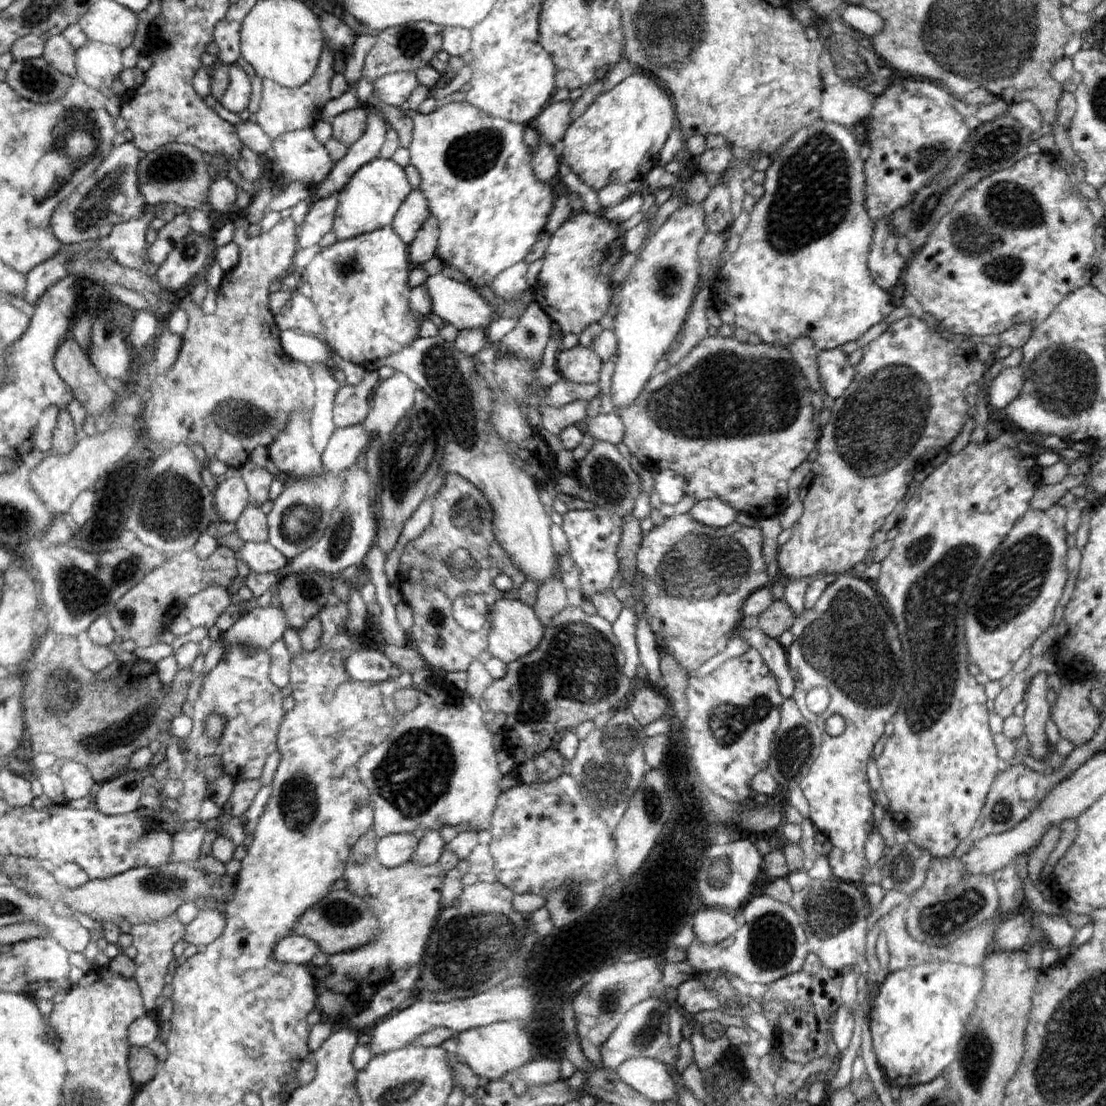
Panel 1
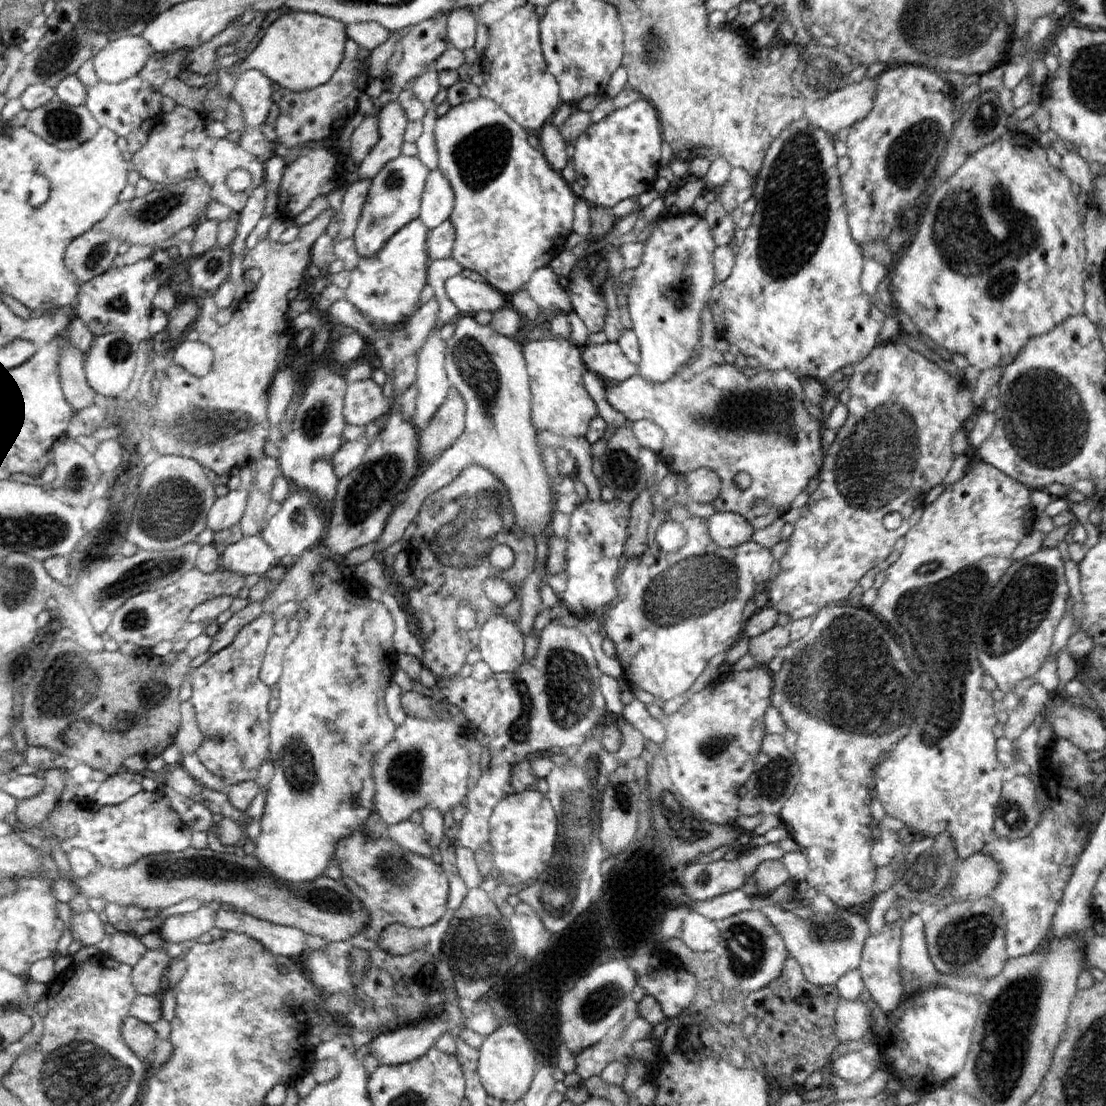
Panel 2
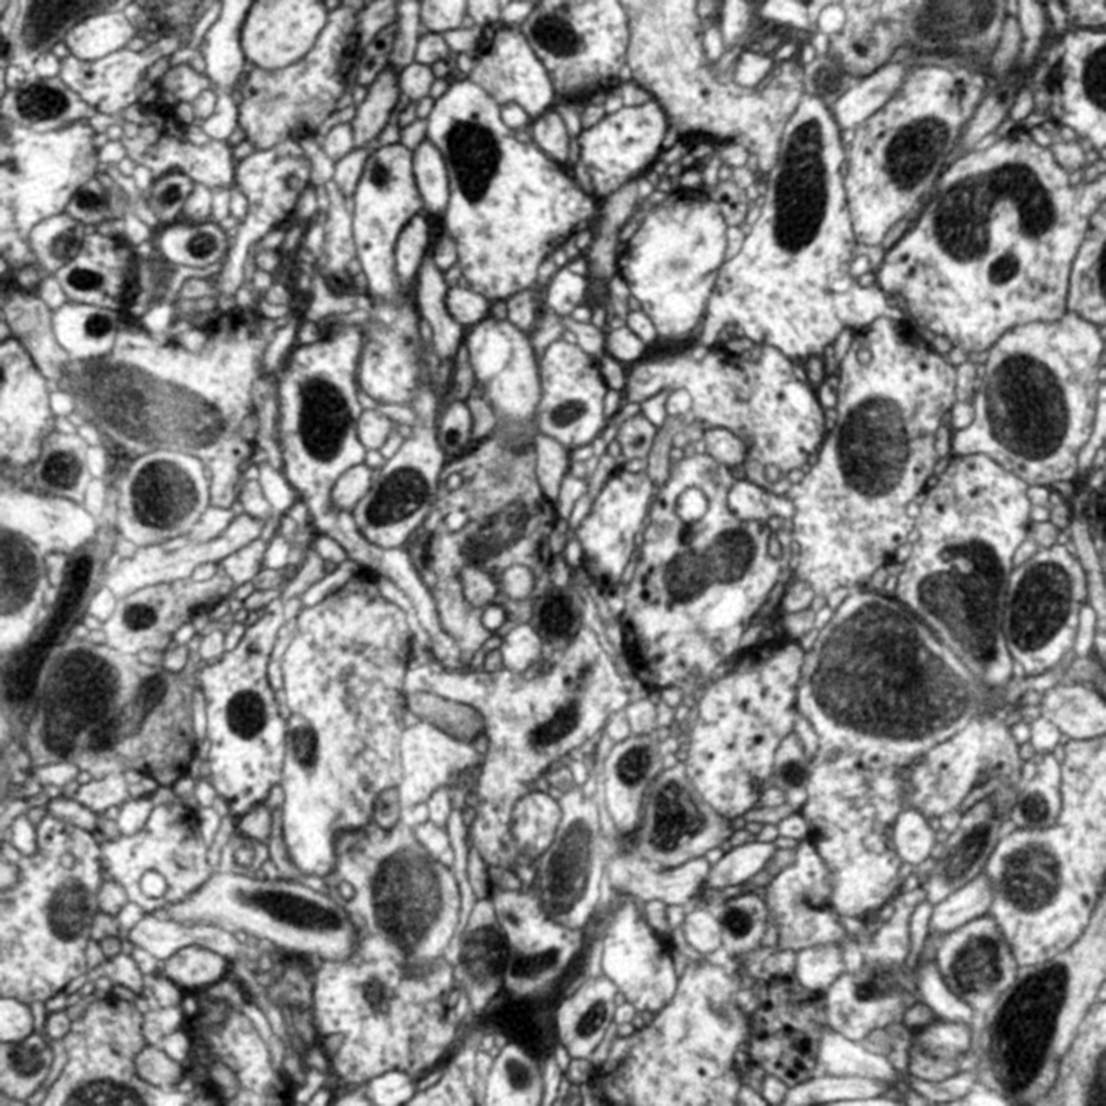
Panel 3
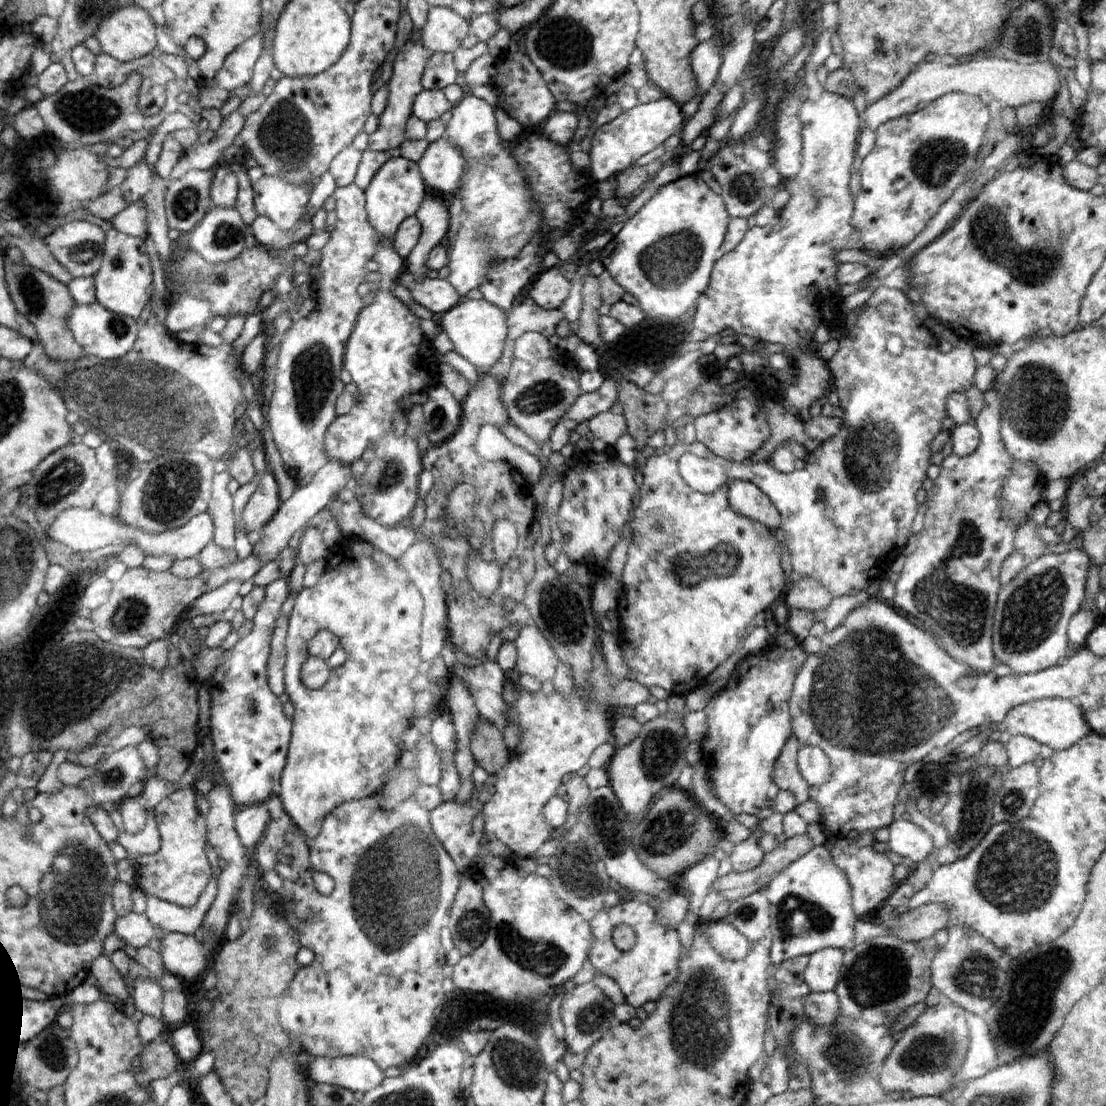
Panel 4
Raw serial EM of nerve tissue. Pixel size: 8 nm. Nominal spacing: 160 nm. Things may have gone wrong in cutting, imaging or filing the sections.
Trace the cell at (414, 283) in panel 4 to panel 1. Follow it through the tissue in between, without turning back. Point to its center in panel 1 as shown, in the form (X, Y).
(457, 303)

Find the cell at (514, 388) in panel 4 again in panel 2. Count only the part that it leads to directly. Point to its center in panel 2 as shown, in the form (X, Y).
(564, 405)

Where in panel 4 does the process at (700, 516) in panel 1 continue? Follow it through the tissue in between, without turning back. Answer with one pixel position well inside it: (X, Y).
(745, 498)

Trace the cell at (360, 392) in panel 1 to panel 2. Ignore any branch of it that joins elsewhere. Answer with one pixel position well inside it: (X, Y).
(366, 403)

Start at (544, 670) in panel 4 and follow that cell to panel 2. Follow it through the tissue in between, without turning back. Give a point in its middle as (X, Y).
(501, 646)

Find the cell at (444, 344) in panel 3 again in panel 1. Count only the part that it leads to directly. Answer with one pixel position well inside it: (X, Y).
(395, 395)

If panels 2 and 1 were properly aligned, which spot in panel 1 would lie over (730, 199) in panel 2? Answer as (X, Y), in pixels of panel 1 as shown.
(745, 175)

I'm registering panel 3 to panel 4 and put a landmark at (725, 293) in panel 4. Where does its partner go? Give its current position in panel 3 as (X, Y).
(734, 297)

